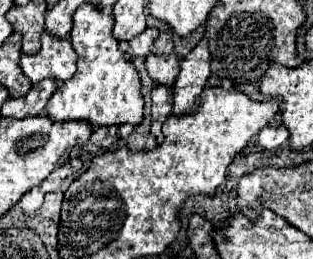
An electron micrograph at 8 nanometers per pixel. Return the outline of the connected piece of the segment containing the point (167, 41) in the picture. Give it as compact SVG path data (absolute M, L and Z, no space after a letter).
M160 31L158 39L154 41L154 53L158 53L158 55L170 55L172 49L174 49L172 33L170 31Z

